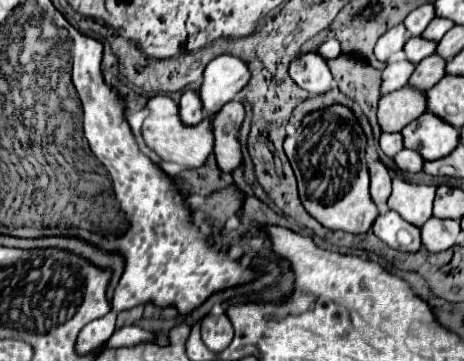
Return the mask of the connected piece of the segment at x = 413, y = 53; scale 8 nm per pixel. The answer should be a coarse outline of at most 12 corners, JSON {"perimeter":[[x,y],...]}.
{"perimeter":[[410,38],[404,54],[410,62],[420,60],[436,52],[438,42],[426,38]]}

